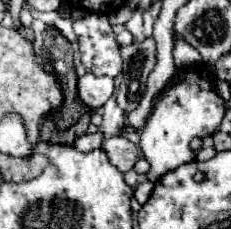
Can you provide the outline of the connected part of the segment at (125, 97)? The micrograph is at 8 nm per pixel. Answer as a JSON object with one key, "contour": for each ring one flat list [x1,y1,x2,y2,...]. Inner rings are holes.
{"contour":[[153,38,145,40,143,44,131,44,121,50,123,60,125,60,125,72,123,82,117,94,117,104,125,110,131,112,139,104,139,96,145,92,145,82,155,66,155,42]]}

